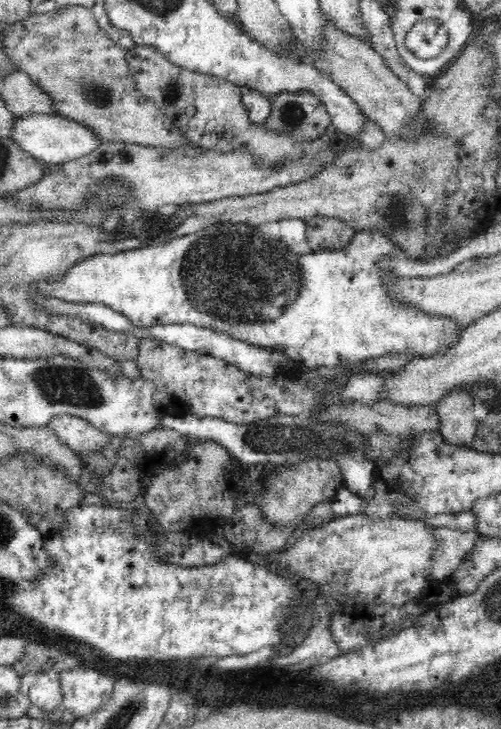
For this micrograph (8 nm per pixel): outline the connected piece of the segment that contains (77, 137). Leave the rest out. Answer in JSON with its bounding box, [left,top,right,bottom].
[11,114,102,168]

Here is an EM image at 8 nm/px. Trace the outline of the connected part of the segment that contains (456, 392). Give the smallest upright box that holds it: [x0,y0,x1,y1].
[436,388,481,448]

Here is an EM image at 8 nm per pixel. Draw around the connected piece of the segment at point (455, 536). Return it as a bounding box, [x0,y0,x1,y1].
[429,528,479,582]

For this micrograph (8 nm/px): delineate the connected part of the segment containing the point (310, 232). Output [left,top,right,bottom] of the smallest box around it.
[306,216,356,254]

